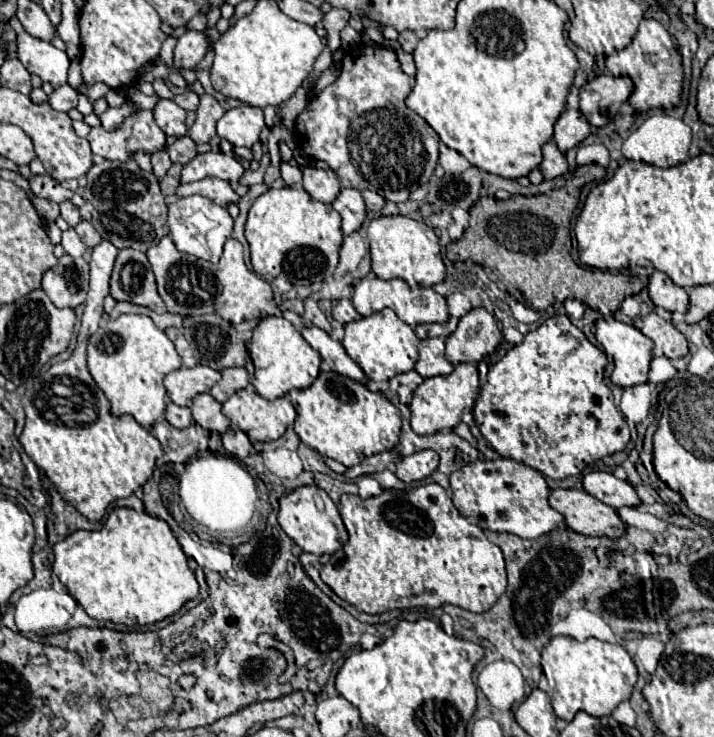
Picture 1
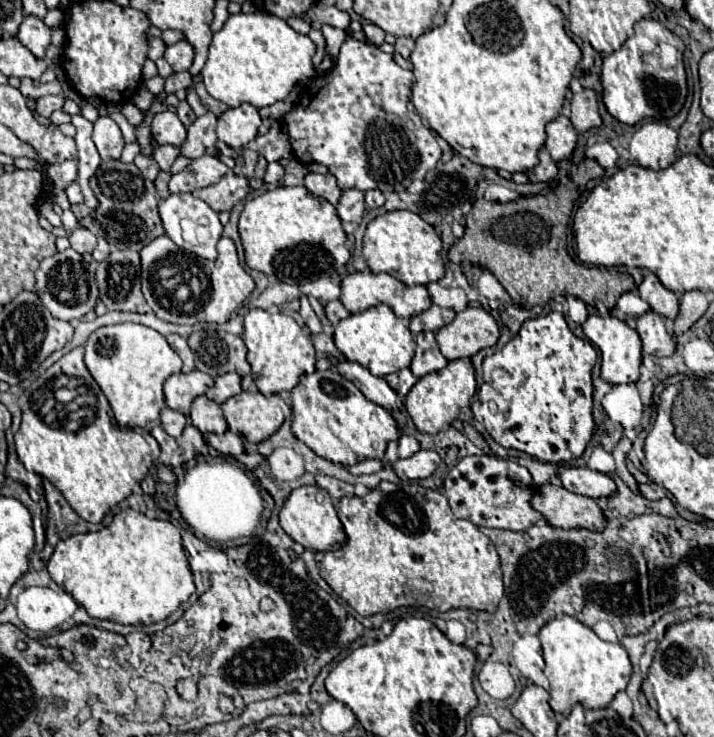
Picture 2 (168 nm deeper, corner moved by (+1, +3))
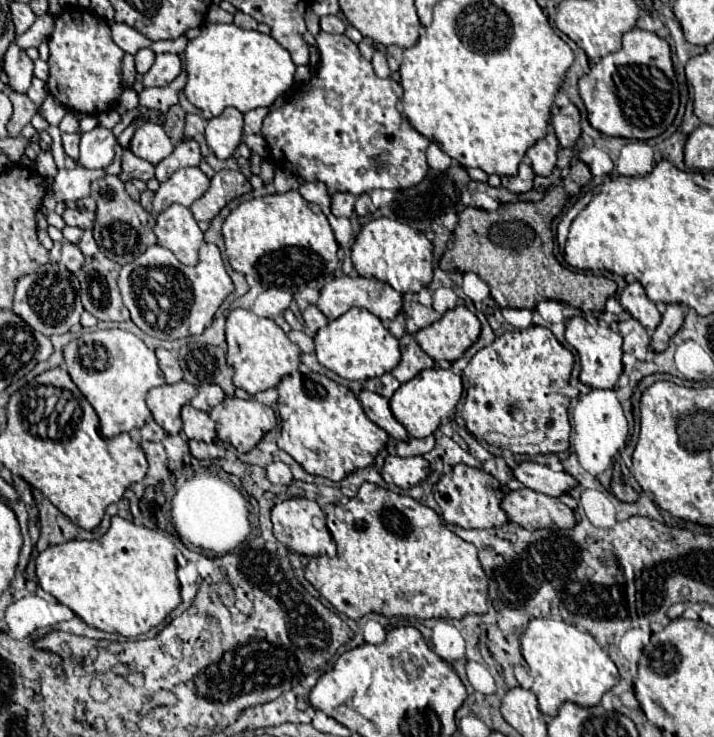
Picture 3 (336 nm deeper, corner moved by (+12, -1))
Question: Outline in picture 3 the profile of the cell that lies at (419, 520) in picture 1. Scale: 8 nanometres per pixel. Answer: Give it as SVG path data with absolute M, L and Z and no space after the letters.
M364 482L346 506L332 504L324 508L326 524L336 540L336 558L310 558L306 580L342 614L360 620L376 612L384 616L414 616L414 618L464 618L468 614L486 614L488 578L480 566L478 550L450 532L438 514L414 498L390 492L376 484Z

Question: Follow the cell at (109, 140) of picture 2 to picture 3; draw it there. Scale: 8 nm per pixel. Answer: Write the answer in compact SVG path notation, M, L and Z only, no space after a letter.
M98 126L88 134L82 134L80 140L80 166L88 170L100 170L108 168L114 160L114 146L116 138L110 130Z

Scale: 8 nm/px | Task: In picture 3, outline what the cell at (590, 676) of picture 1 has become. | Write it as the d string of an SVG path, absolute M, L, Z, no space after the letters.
M532 618L522 634L522 656L528 664L528 672L534 678L532 692L538 698L542 714L556 716L564 702L578 706L596 706L604 692L618 684L618 668L610 656L596 644L596 640L580 632L576 626L554 618Z

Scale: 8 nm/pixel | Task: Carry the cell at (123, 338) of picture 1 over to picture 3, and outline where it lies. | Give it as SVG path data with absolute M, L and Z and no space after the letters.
M118 328L82 334L64 346L62 356L72 382L96 410L102 436L112 438L120 432L144 426L150 418L146 394L150 388L164 384L164 374L154 350L150 350L138 336Z

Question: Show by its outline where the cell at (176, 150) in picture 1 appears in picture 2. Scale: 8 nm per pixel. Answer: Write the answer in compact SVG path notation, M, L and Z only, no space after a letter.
M159 146L155 152L153 152L157 164L161 166L161 170L169 170L173 160L179 156L179 148L177 146Z

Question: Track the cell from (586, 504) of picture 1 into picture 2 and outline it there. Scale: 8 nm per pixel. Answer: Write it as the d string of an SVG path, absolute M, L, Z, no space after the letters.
M555 484L539 486L531 498L531 506L557 528L585 528L591 532L601 532L605 528L603 510L593 498L573 494Z

